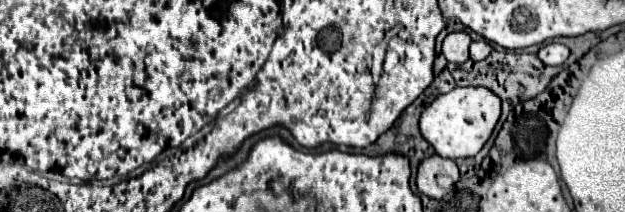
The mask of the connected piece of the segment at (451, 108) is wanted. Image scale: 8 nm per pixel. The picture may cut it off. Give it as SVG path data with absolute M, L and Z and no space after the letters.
M456 87L446 95L436 97L420 117L422 137L448 159L474 157L490 139L500 117L500 99L486 87Z

